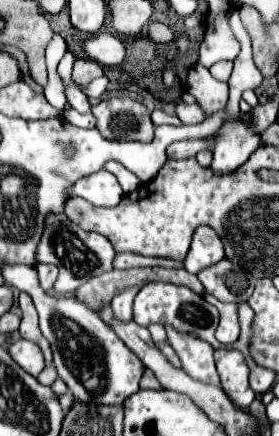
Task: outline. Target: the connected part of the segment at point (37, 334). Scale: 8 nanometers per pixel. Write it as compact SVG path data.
M21 292L18 297L18 303L21 311L23 311L23 319L21 319L21 327L19 327L19 337L37 343L41 347L43 355L45 355L45 361L49 363L51 361L51 346L40 331L39 317L31 297L25 292Z

